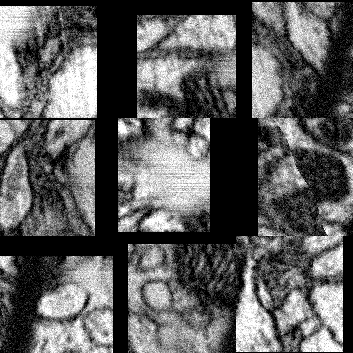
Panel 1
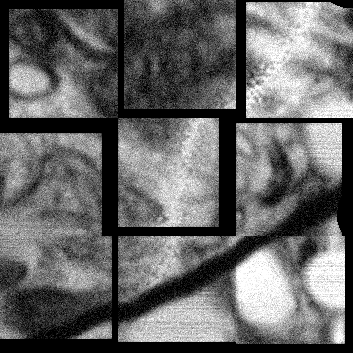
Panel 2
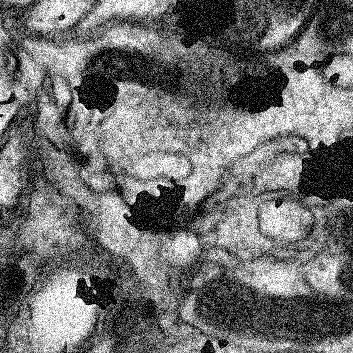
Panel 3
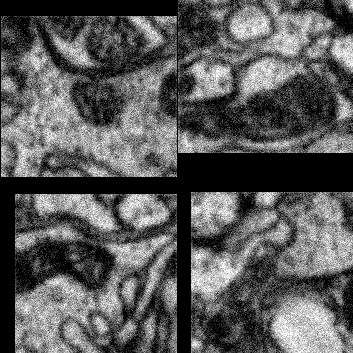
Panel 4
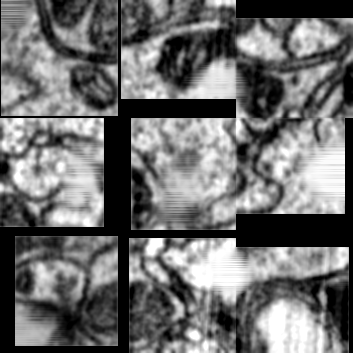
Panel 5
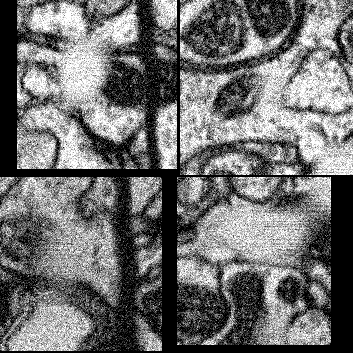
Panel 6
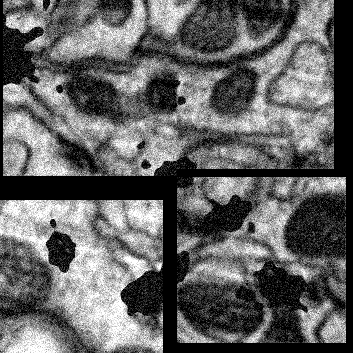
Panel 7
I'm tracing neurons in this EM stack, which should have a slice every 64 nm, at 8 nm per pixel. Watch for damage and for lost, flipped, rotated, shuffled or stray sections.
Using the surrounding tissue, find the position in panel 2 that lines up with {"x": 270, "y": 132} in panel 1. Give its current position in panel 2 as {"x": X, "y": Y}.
{"x": 85, "y": 239}

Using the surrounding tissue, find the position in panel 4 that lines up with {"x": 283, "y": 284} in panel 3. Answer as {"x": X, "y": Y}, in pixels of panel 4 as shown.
{"x": 247, "y": 83}

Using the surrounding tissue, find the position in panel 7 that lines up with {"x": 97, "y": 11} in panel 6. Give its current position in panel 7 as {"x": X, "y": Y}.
{"x": 64, "y": 18}

